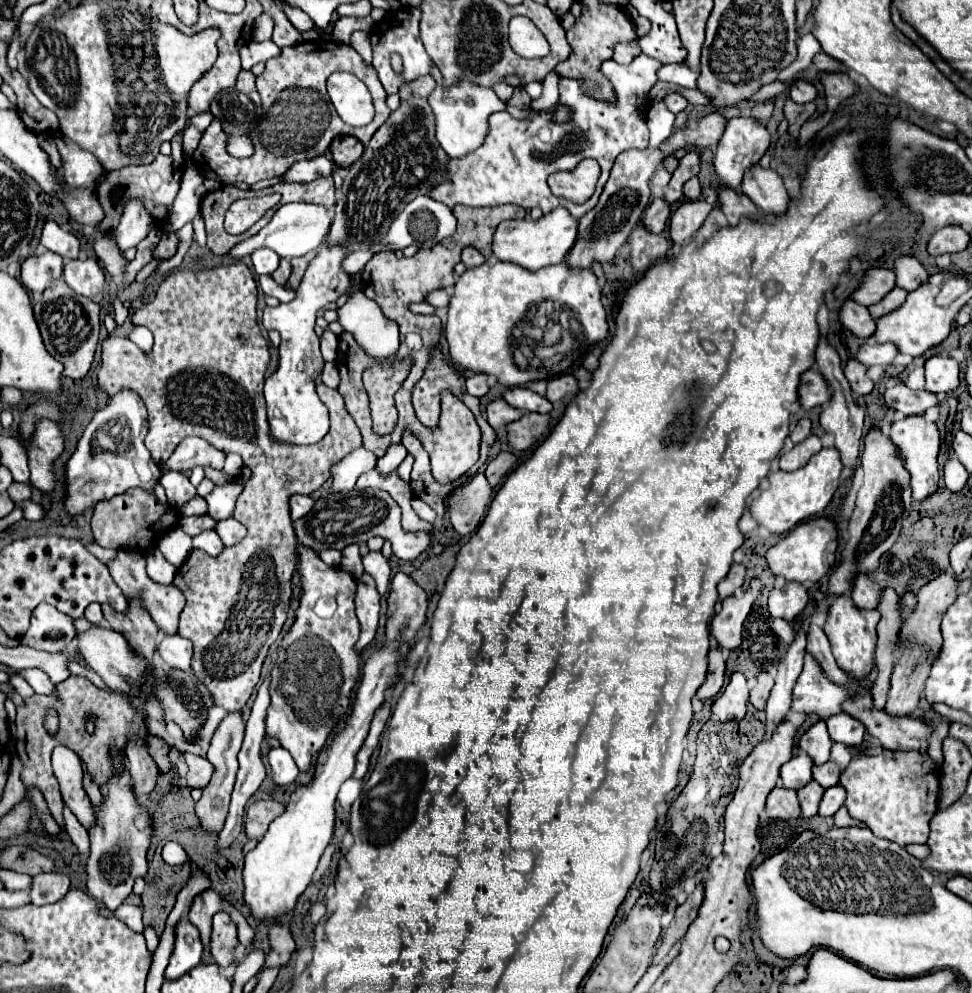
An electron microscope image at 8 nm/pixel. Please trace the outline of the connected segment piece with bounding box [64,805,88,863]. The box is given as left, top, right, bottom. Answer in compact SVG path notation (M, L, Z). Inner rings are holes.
M64 805L64 831L70 835L70 839L78 847L82 863L86 863L86 857L88 857L88 833L80 825L80 821L76 819L76 815L66 805Z

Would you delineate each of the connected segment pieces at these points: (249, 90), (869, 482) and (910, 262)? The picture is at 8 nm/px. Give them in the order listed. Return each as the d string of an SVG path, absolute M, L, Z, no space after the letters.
M240 71L240 75L238 75L236 85L232 87L232 91L247 95L255 104L256 111L260 113L261 98L256 89L256 77L254 77L254 73L252 73L252 71Z
M872 429L864 441L864 455L862 455L862 471L864 483L856 497L854 513L848 519L848 543L840 555L840 565L834 569L828 581L828 595L840 597L850 595L852 583L856 575L870 573L878 569L880 557L896 543L904 511L910 511L910 489L908 489L908 471L902 465L902 459L896 455L896 447L892 441L882 435L880 429Z
M904 255L896 259L896 285L898 287L906 291L914 291L926 279L928 279L928 271L922 267L922 263L916 257Z

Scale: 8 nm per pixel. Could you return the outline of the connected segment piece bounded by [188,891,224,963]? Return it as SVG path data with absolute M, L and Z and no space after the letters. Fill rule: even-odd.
M204 891L200 895L196 895L196 899L192 901L192 907L190 907L190 921L198 927L200 935L202 935L202 943L204 943L204 957L202 961L210 963L212 961L212 955L210 955L210 933L212 933L212 917L216 911L224 909L222 903L220 903L220 895L216 891Z

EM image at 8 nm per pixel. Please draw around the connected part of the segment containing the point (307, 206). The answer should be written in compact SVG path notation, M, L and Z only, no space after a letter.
M288 203L288 205L282 205L276 211L272 221L258 235L238 243L228 255L232 259L242 259L246 255L252 255L260 247L270 247L284 259L302 257L308 251L314 251L314 249L318 249L318 245L324 243L324 239L326 239L326 235L330 231L330 225L332 225L332 215L330 215L330 211L326 207L314 205L314 203Z

